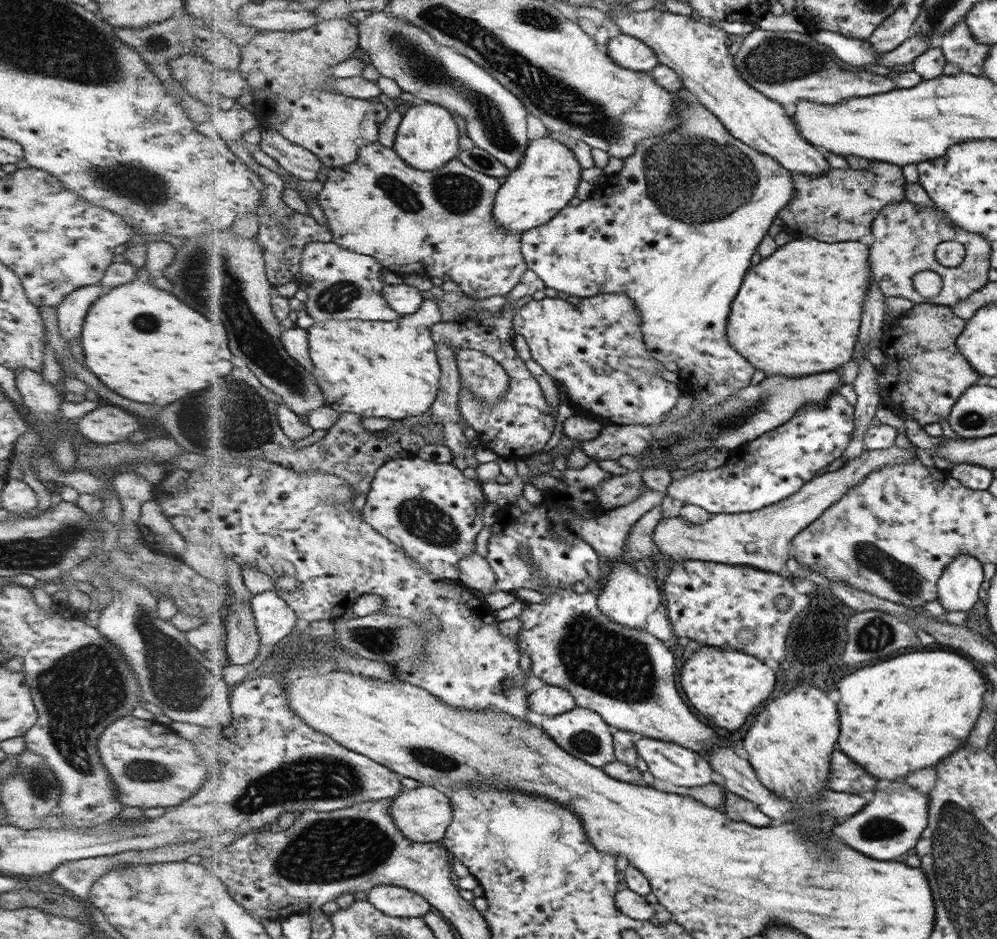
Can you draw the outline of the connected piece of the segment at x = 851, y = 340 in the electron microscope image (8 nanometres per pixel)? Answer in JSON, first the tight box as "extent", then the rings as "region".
{"extent":[729,234,872,376],"region":[[[807,234],[799,238],[780,246],[770,258],[764,258],[754,266],[754,270],[750,270],[750,278],[746,278],[742,294],[734,298],[734,314],[730,314],[729,343],[741,355],[746,354],[746,358],[750,358],[749,361],[768,376],[830,373],[830,370],[838,371],[840,364],[846,364],[852,358],[852,350],[858,340],[864,296],[868,294],[872,280],[868,266],[869,245],[866,243],[818,242]]]}

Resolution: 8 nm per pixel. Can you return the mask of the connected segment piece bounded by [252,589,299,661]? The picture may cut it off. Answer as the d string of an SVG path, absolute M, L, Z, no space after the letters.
M276 589L252 595L252 606L256 624L263 636L260 661L270 660L277 655L278 642L294 633L299 616Z

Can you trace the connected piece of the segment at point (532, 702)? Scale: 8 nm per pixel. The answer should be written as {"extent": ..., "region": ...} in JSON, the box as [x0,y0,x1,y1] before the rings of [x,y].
{"extent":[529,683,577,717],"region":[[[549,683],[529,694],[529,710],[545,717],[557,717],[569,713],[577,706],[577,701],[565,687]]]}

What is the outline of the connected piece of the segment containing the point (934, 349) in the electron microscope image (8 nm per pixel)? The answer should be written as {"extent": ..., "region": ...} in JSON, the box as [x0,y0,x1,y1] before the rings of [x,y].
{"extent":[876,303,981,428],"region":[[[915,303],[915,305],[898,317],[896,325],[890,327],[883,340],[886,360],[884,367],[876,367],[878,392],[882,404],[886,404],[894,413],[910,415],[923,428],[932,423],[940,423],[953,410],[962,394],[970,387],[979,384],[981,374],[970,366],[968,359],[957,347],[957,338],[961,336],[966,319],[955,315],[950,307],[934,303]]]}

